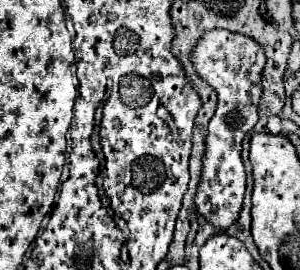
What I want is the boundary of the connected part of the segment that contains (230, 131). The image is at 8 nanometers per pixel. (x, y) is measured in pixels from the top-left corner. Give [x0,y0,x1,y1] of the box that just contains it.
[193,29,263,231]

